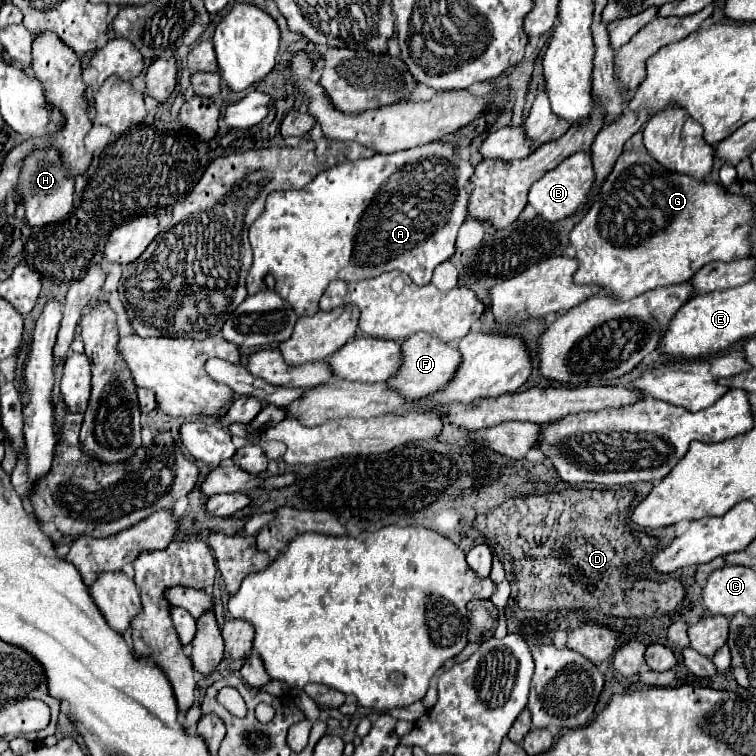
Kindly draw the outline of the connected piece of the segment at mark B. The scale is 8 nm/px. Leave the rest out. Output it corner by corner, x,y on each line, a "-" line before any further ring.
577,152
565,158
557,168
549,170
541,180
537,180
529,190
529,204
549,222
563,220
575,214
579,208
587,206
591,188
595,184
595,170
589,152

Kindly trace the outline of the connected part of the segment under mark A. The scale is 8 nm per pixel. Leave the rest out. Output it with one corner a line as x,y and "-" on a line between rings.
431,142
425,146
417,146
417,148
409,148
409,150
401,150
401,152
393,152
393,154
375,154
367,160
355,160
355,162
343,162
337,166
331,166
323,172
319,172
313,182
309,182
305,188
301,190
287,190
287,192
271,192
265,204
263,214
251,224
249,228
249,242
253,246
253,266
249,270
247,276
247,292
249,294
257,294
261,290
265,290
265,276
273,276
275,280
275,290
279,296
283,296
297,312
297,316
311,316
317,312
319,308
319,298
325,292
325,288
329,286
329,282
333,280
347,280
347,282
359,282
365,278
375,278
383,272
389,270
401,270
405,274
411,276
411,280
419,286
429,284
431,282
431,274
435,270
435,266
439,266
443,260
449,260
455,254
455,238
457,232
461,228
461,224
467,218
467,184
473,176
473,164
467,158
461,158
453,144
443,144
443,142

